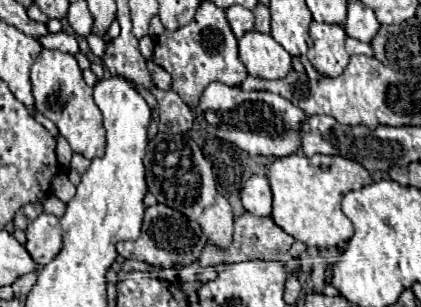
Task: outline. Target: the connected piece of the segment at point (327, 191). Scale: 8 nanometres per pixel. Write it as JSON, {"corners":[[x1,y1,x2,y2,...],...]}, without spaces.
{"corners":[[300,152,276,158,268,168,268,182,272,188,272,220,292,238,306,246,330,248,342,246,352,236,352,222,342,214,342,196,350,190,358,190,366,184,368,172,364,166,342,156,316,154,312,158,300,156]]}

